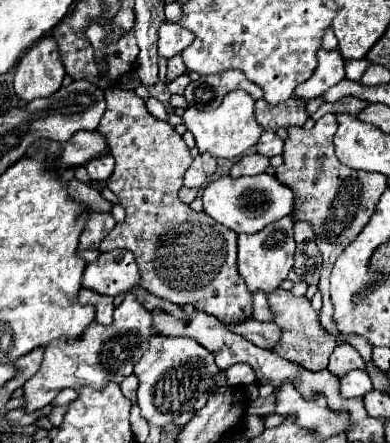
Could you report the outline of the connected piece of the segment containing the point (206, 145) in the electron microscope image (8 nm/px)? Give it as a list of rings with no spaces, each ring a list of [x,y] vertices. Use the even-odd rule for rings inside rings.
[[[234,90],[226,94],[224,102],[216,110],[202,112],[196,108],[188,108],[182,118],[186,128],[194,134],[200,154],[210,152],[214,154],[214,158],[236,158],[244,154],[248,148],[252,148],[262,134],[262,126],[254,118],[254,102],[256,100],[244,90]]]

